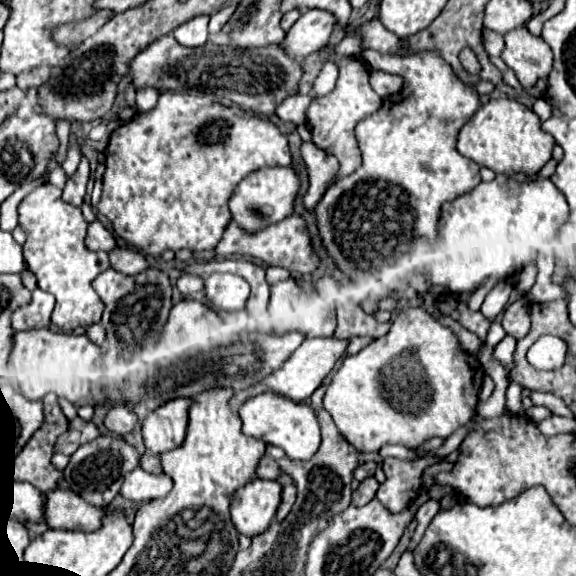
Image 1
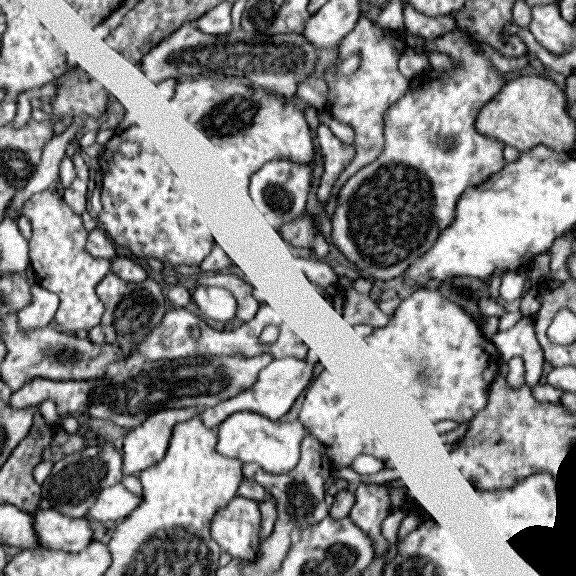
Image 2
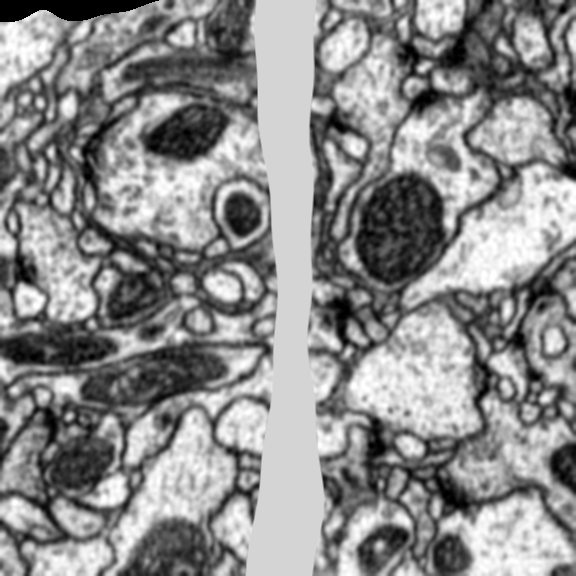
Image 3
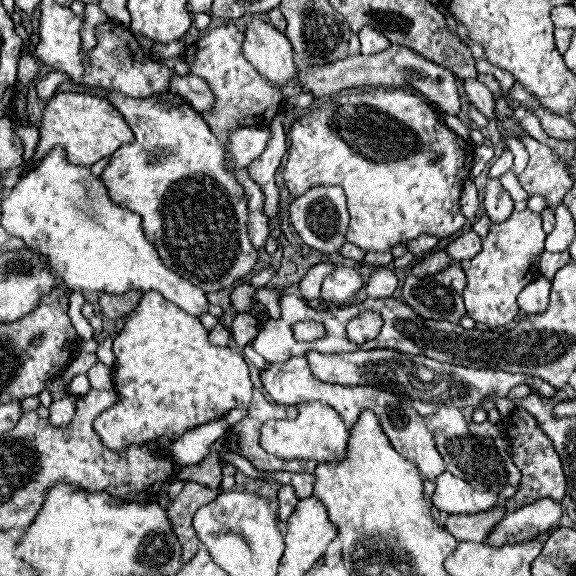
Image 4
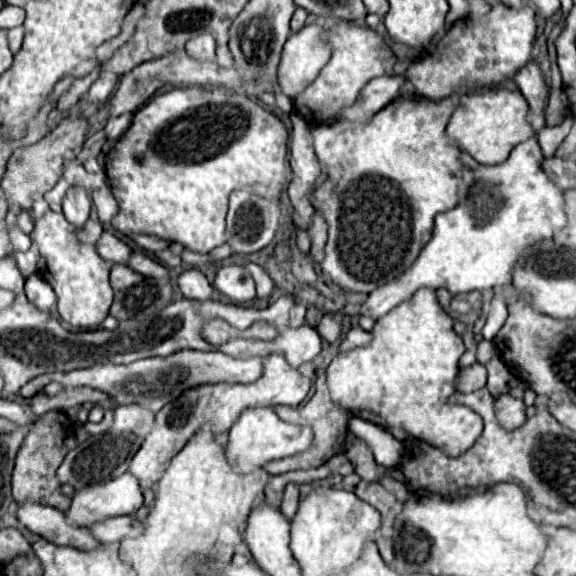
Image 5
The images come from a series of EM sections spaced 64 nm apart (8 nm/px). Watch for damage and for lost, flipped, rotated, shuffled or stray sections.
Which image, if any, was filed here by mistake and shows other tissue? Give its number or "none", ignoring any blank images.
none

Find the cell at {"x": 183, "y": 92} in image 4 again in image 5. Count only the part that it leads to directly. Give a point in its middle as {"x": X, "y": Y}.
{"x": 379, "y": 92}

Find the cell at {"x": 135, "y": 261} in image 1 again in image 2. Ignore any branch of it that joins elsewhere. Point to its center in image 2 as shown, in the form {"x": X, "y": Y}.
{"x": 128, "y": 270}

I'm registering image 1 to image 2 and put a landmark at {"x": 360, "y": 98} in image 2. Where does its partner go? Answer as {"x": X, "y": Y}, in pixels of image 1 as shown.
{"x": 335, "y": 115}

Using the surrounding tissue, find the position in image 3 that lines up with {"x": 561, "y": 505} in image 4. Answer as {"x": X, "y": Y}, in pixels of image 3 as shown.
{"x": 1, "y": 505}

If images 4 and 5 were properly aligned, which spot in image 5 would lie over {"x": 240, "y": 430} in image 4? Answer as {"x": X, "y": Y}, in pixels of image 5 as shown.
{"x": 335, "y": 430}

